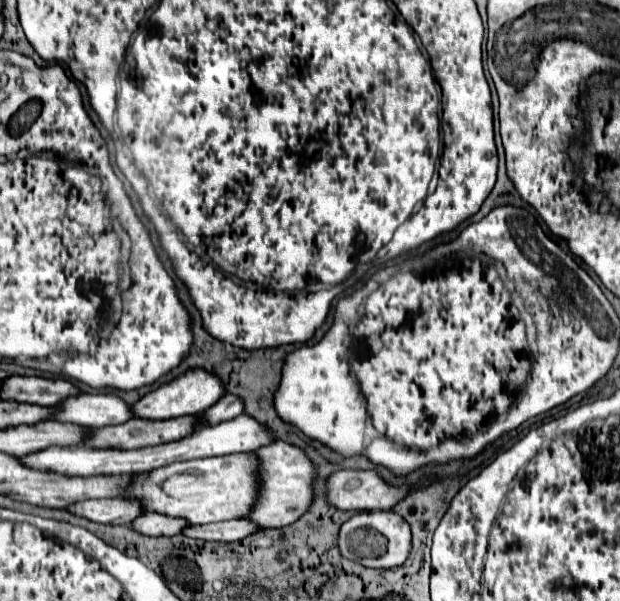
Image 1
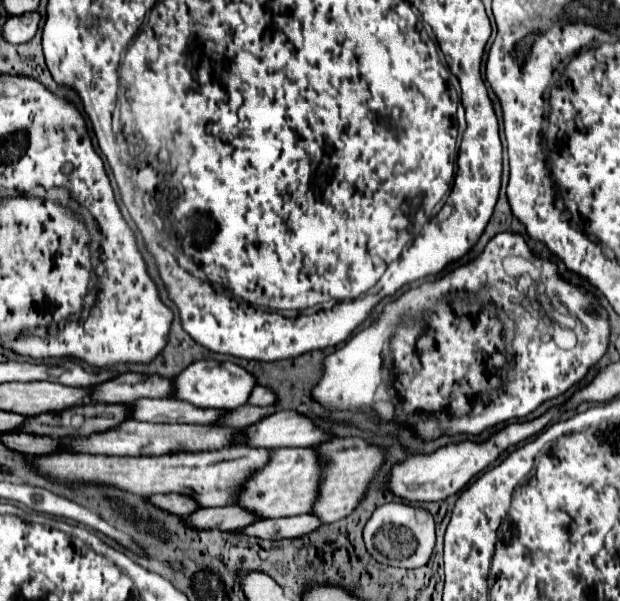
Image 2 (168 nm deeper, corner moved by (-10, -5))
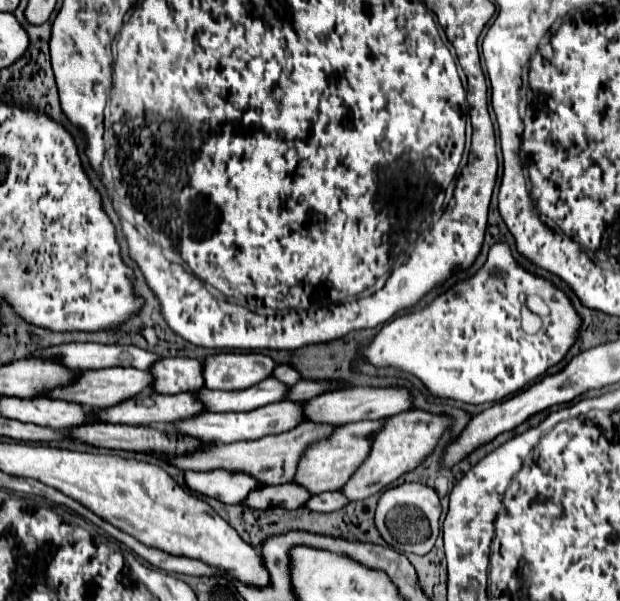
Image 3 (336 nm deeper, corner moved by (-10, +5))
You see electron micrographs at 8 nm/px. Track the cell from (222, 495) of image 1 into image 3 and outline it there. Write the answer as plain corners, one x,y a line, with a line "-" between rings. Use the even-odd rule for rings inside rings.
368,420
368,422
338,426
330,436
324,436
318,442
312,442
300,454
300,460
298,460
298,466
296,466
296,476
294,476
292,482
306,488
312,496
338,490
340,486
344,486
344,480
348,480
356,472
356,468
364,462
364,458
368,456
372,436
380,428
380,424
382,424
382,420
378,420
378,422

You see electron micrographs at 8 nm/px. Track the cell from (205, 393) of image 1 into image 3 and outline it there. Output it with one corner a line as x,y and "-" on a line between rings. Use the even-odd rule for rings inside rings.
212,354
202,360
202,378
210,390
244,390
268,378
274,366
264,354

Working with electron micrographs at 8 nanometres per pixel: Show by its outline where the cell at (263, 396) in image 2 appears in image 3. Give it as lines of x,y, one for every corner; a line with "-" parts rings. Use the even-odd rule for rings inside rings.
276,366
272,372
272,378
276,378
278,382
286,384
286,386
294,386
300,378
296,378
296,370
292,370
290,366

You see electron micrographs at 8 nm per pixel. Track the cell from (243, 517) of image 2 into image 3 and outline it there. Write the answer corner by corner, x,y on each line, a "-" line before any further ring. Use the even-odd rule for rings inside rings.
294,482
280,484
280,486
264,486
258,490
252,490
242,506
252,508
252,510
266,510
266,508
300,508
310,494
302,488
296,486

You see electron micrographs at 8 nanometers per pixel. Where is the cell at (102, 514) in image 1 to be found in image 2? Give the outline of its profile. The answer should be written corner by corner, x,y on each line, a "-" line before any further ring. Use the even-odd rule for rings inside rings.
178,492
150,496
150,502
156,504
158,508
164,508
178,516
188,516
188,514
196,512
196,508
200,508
200,504
196,504
196,500
192,500
192,496
180,496

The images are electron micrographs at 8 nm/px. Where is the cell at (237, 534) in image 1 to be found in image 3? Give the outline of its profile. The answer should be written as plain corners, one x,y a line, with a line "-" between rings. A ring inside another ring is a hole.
324,492
324,494
312,496
304,506
312,512
336,512
346,504
348,500
340,492

